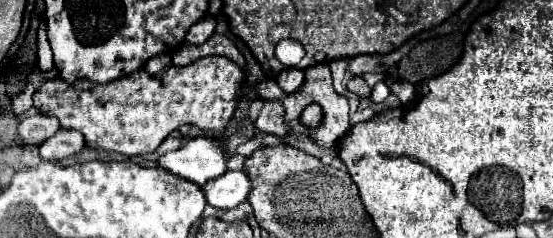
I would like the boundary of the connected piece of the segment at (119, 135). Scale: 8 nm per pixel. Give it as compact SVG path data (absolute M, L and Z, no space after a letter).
M204 57L188 67L170 67L166 75L150 77L144 69L134 71L134 75L126 75L122 79L110 81L106 85L90 83L86 79L68 85L64 79L56 77L46 81L40 91L34 93L34 107L44 115L58 117L60 125L64 129L78 129L86 137L86 147L90 149L104 149L104 151L116 151L126 157L152 153L158 149L158 145L176 129L182 125L198 127L200 131L222 131L228 121L232 119L238 101L240 101L240 89L242 89L242 69L232 63L226 57Z

